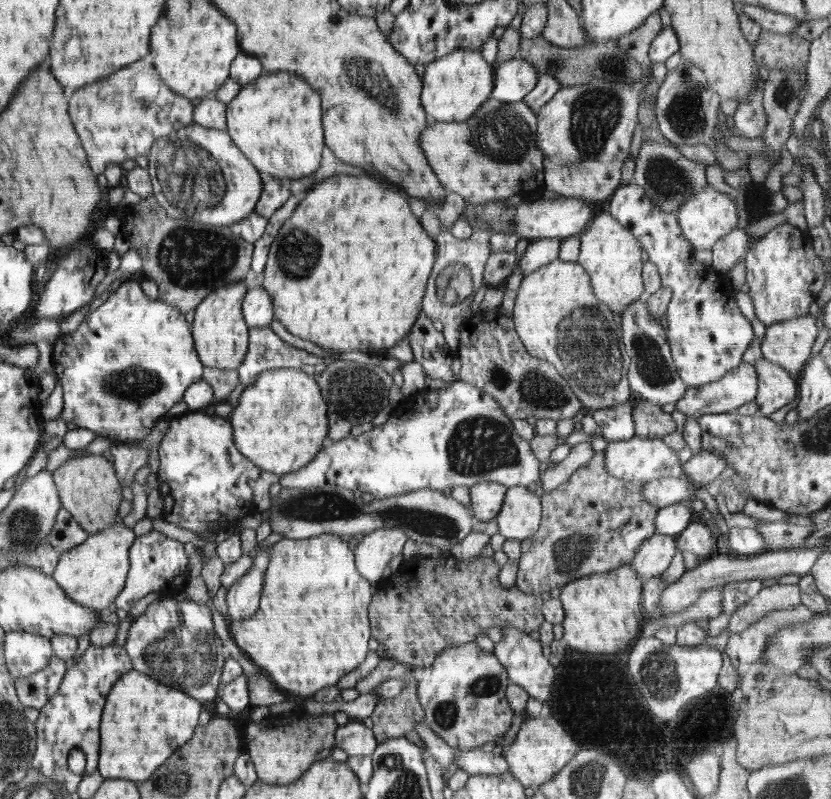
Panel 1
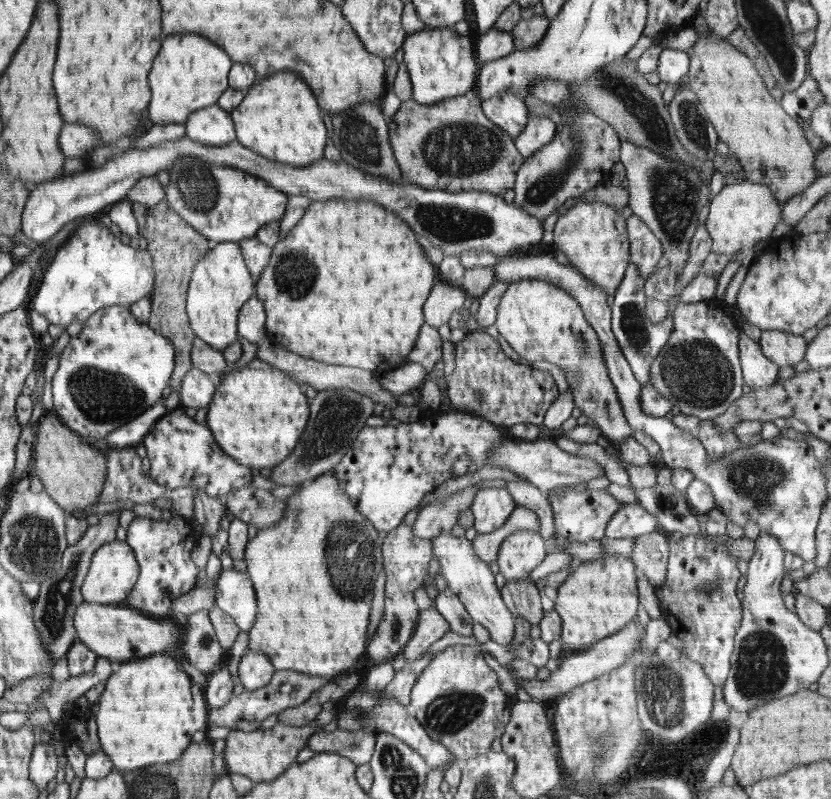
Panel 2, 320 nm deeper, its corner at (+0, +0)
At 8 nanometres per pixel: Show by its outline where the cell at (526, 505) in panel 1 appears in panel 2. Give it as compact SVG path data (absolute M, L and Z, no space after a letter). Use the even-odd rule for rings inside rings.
M519 530L504 539L496 562L500 574L507 581L519 578L530 580L530 572L546 558L546 555L545 540L538 530Z

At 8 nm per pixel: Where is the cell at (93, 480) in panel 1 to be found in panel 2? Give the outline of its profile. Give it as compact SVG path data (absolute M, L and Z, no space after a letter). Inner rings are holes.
M54 412L41 416L36 424L38 428L33 444L35 473L44 485L44 491L65 510L66 516L96 503L106 480L105 452L96 452L90 444L84 444L82 437L74 434L72 429L68 430L58 416L54 416Z

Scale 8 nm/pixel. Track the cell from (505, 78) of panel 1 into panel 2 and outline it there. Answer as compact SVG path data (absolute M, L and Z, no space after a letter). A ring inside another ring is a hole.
M503 92L497 96L481 101L484 115L492 120L494 125L504 129L506 135L518 137L528 123L529 114L524 104L524 98L511 92Z

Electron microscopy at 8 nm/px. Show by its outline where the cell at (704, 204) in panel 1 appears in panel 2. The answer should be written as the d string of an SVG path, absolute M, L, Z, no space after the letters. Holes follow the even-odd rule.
M744 180L735 184L724 185L719 194L714 196L705 220L706 228L712 241L712 252L732 258L741 251L751 254L760 240L771 240L772 230L780 222L780 203L764 184L753 184Z

